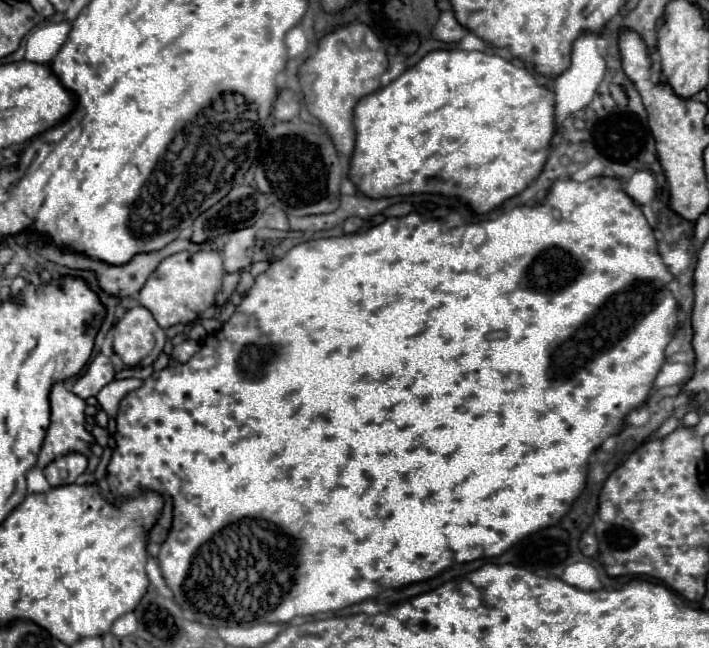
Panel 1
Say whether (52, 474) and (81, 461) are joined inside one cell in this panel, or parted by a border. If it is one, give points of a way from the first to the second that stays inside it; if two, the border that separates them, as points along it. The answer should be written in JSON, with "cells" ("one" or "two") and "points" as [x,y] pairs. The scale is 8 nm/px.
{"cells":"one","points":[[55,477],[68,480]]}

